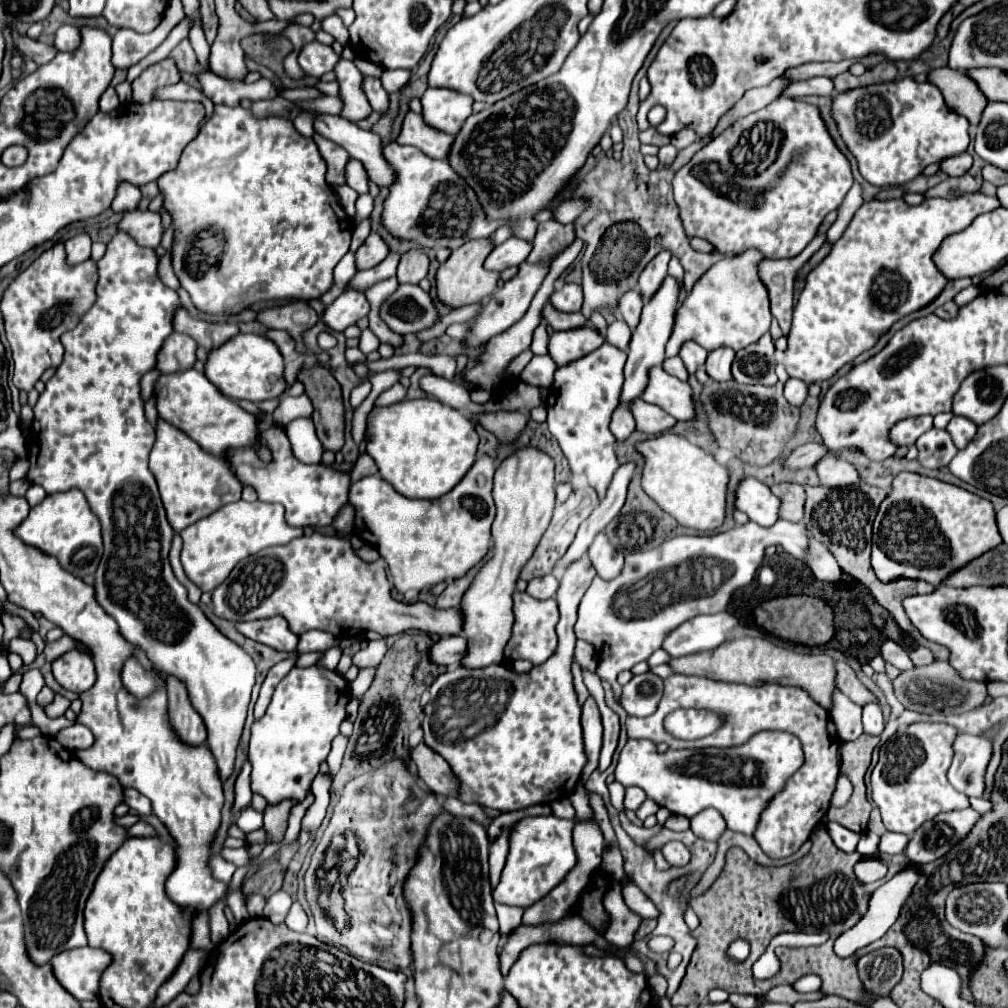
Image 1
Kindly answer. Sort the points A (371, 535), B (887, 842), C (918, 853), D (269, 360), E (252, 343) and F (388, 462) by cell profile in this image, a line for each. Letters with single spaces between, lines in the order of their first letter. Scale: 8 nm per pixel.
A
B
C
D E
F

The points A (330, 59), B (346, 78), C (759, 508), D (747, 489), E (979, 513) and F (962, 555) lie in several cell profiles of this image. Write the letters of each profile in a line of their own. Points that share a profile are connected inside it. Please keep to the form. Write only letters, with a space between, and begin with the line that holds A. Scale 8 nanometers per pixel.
A
B
C D
E F

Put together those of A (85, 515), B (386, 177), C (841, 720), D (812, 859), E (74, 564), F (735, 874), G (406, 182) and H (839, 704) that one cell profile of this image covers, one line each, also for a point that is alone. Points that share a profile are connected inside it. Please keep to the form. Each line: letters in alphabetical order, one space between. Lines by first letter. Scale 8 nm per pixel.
A E
B
C H
D F
G

